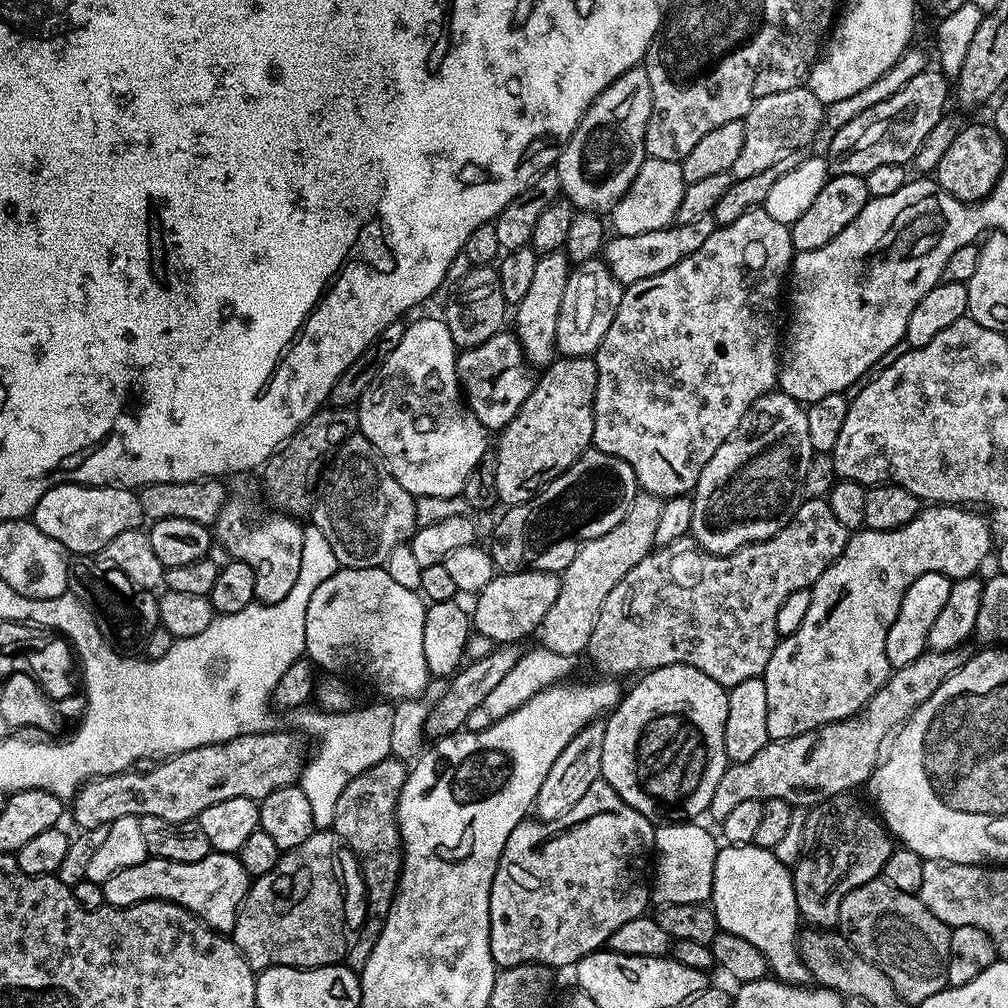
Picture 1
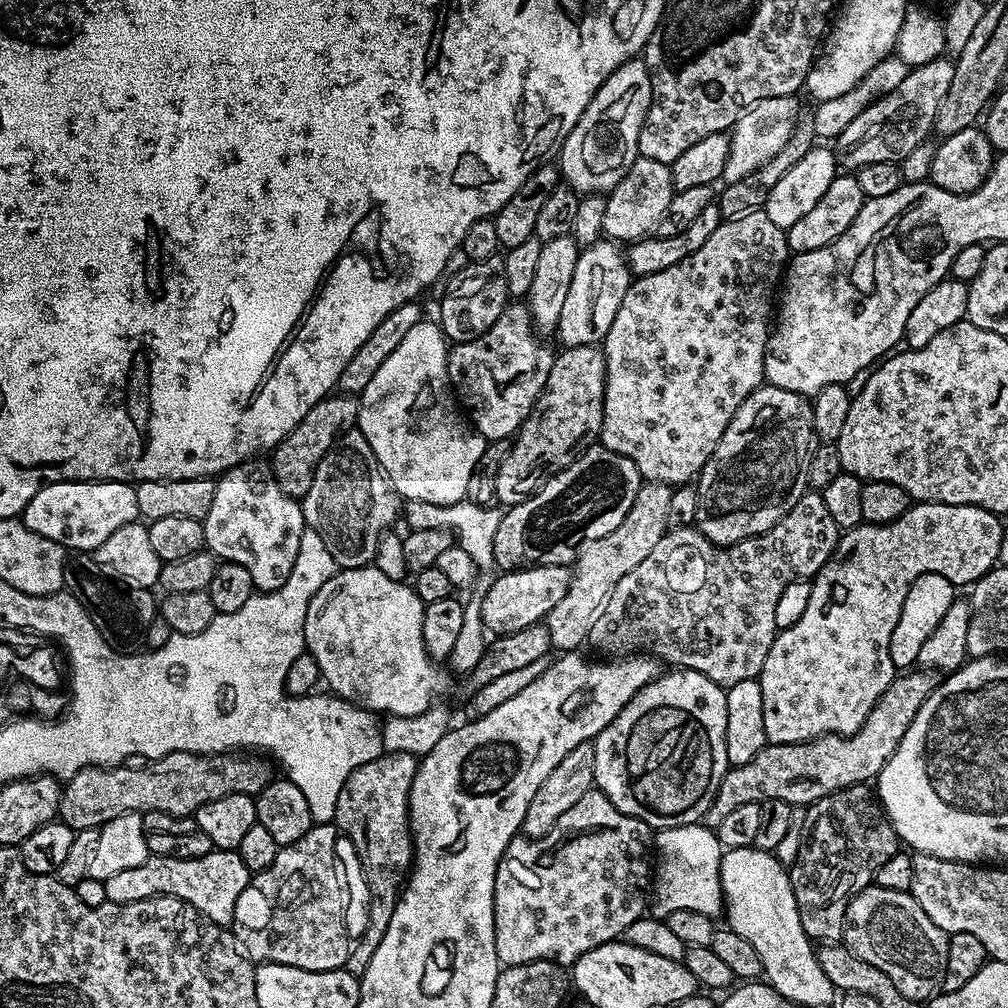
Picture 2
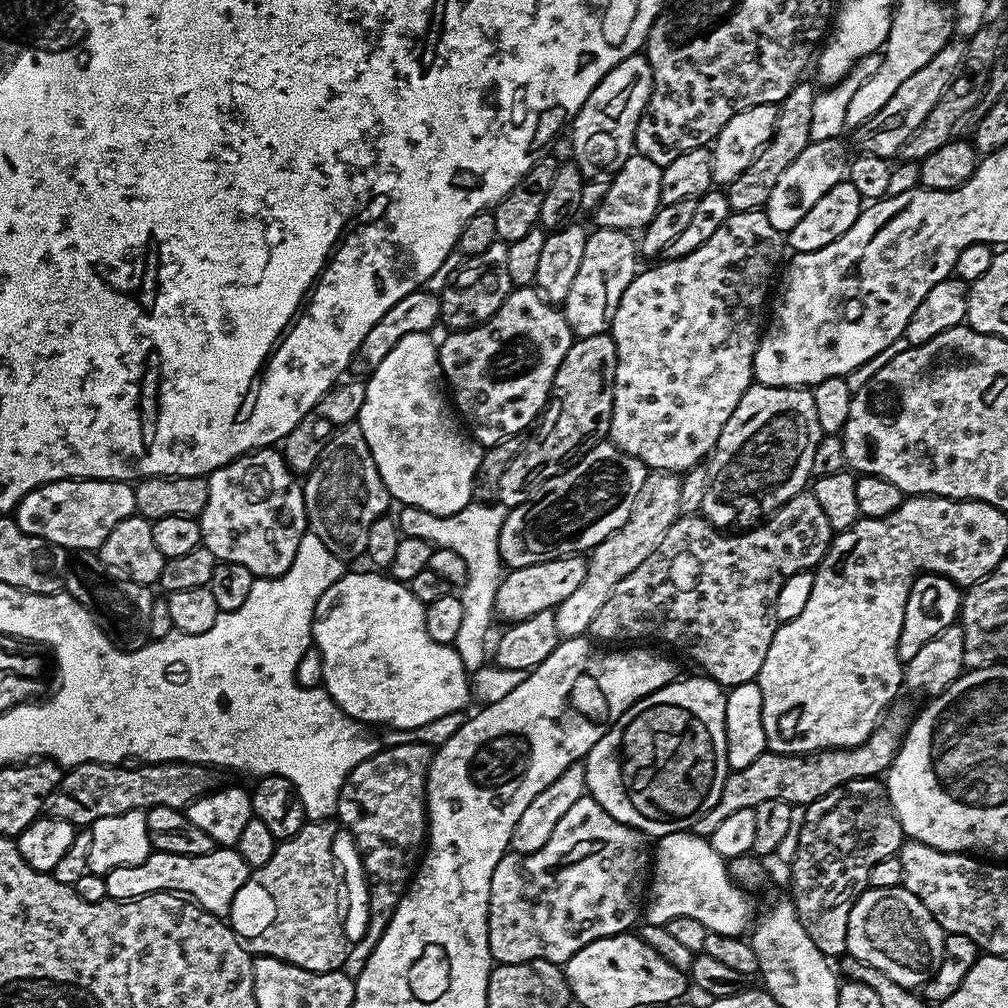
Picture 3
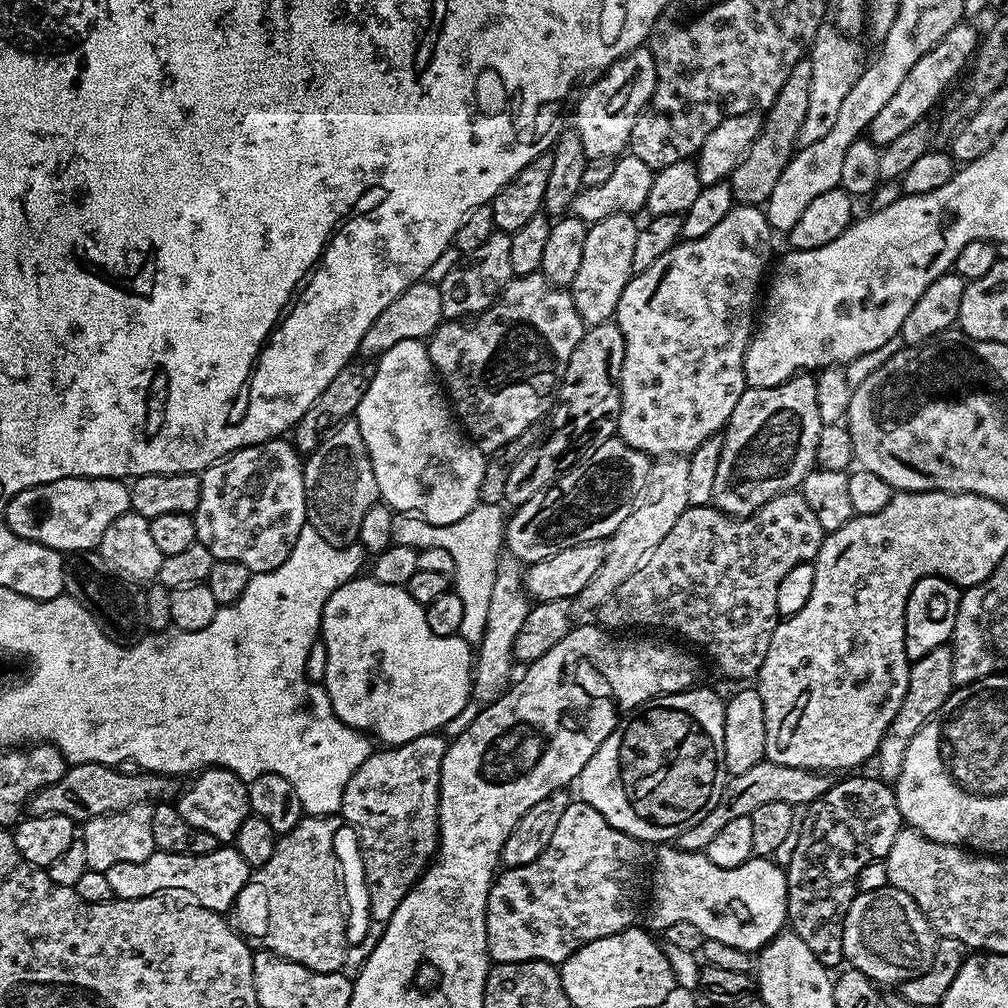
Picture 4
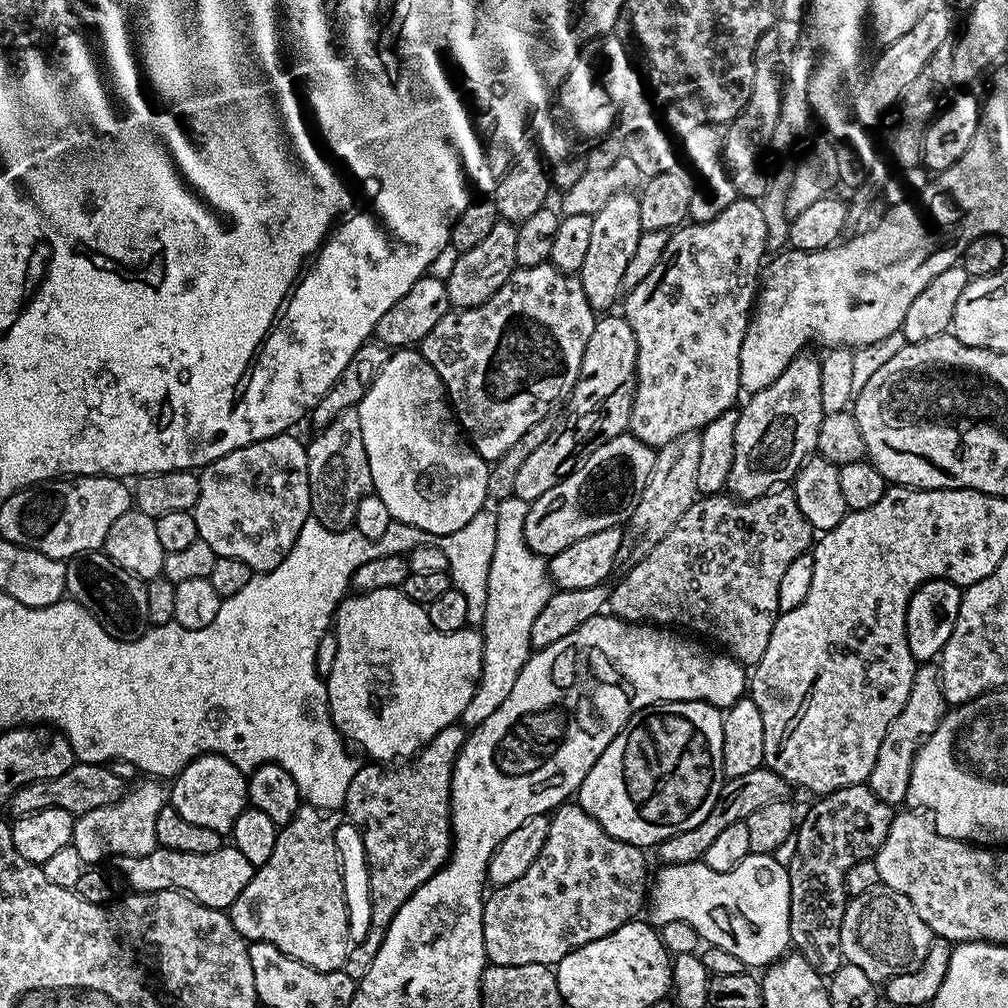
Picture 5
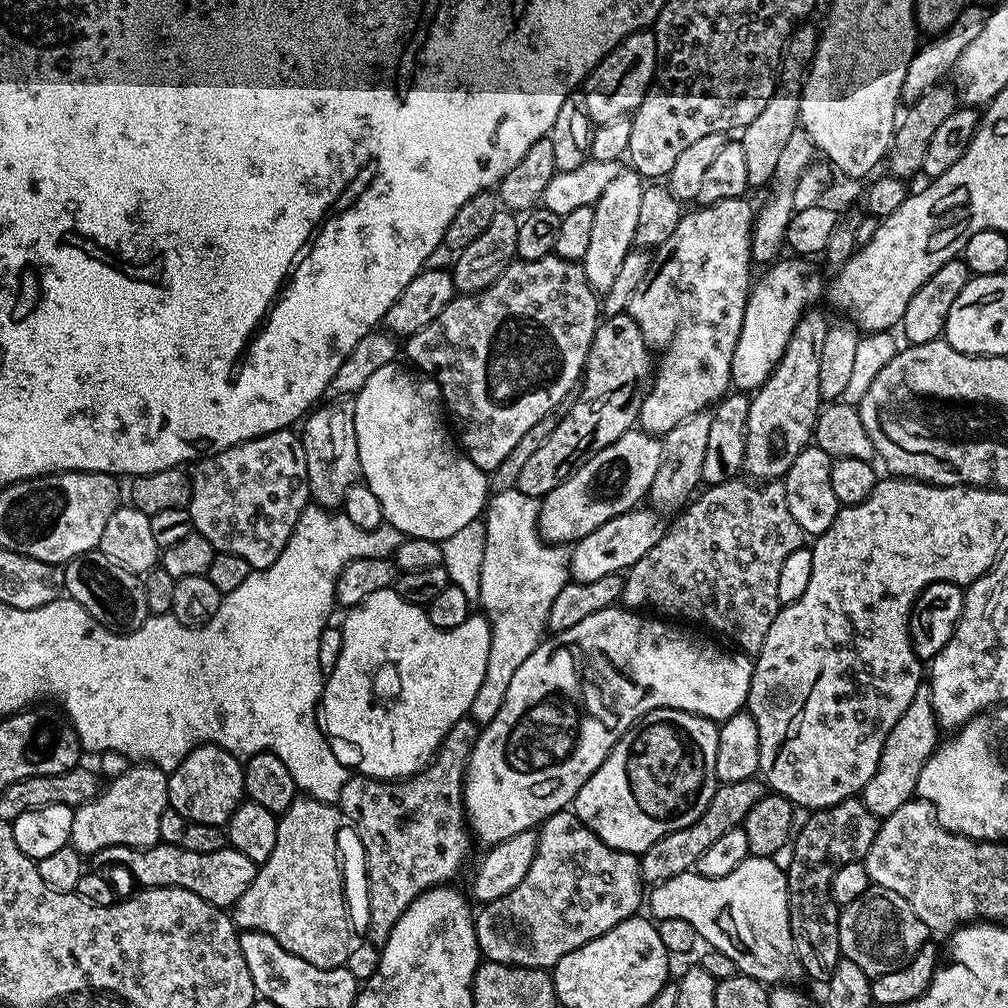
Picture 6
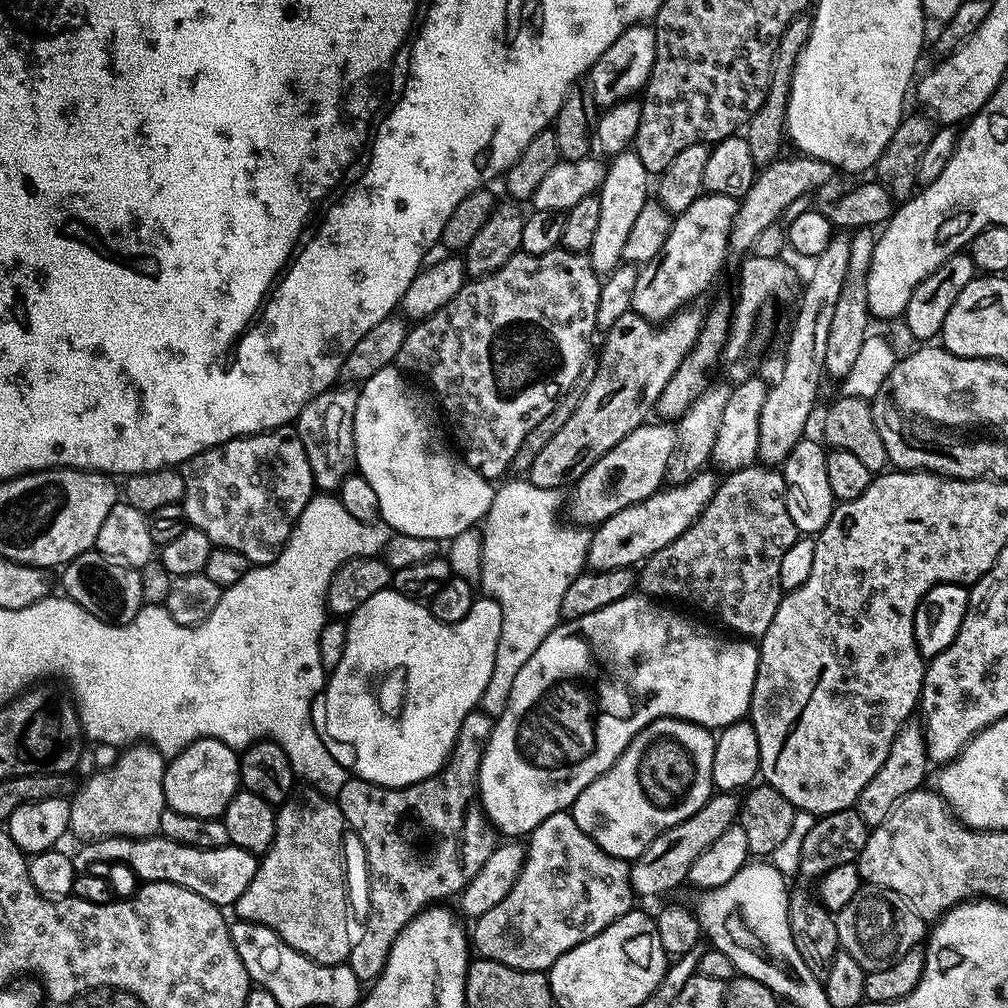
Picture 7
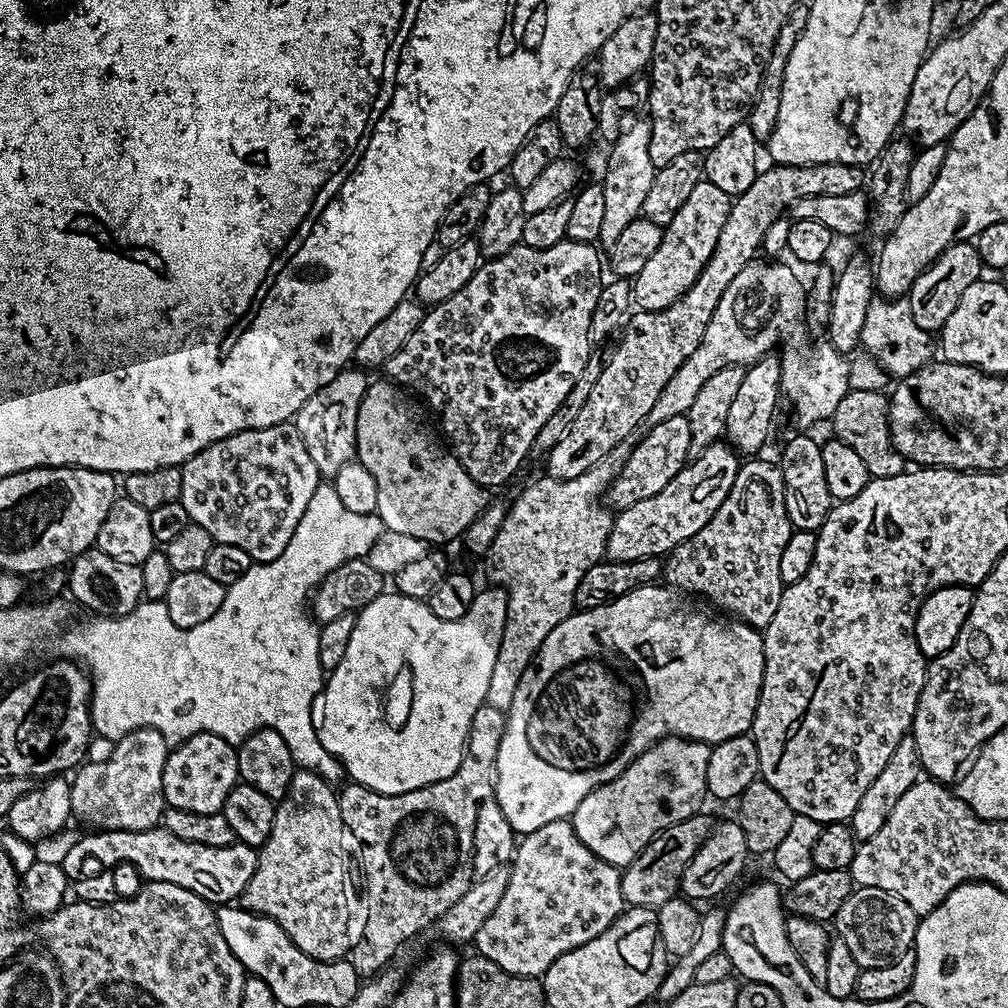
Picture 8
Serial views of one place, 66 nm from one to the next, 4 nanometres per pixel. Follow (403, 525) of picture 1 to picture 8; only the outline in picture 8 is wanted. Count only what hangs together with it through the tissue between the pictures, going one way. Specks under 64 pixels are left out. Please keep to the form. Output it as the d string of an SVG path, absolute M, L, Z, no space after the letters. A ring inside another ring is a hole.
M349 366L334 378L334 382L326 382L318 394L314 394L294 417L294 423L302 442L306 446L306 454L310 454L314 466L321 477L335 478L342 466L353 463L356 455L356 423L358 422L358 406L362 406L362 398L370 383L369 377L359 367Z

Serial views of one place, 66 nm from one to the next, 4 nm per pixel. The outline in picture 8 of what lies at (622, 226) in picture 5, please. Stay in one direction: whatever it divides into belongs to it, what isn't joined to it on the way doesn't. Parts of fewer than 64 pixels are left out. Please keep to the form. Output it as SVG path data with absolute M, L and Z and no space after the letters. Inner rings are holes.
M627 114L621 118L621 132L616 141L607 149L608 165L604 168L602 183L606 194L606 207L602 221L602 234L599 243L610 246L618 242L618 234L630 226L644 211L646 194L650 182L656 177L654 162L650 162L650 126L651 120L644 114Z

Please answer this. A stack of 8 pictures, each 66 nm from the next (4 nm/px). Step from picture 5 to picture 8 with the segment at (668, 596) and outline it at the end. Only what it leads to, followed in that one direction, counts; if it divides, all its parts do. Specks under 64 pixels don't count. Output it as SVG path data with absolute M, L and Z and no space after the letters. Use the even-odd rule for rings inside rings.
M748 458L741 463L734 486L730 486L726 502L714 510L714 518L694 538L686 538L669 552L662 564L662 580L667 587L703 598L713 609L757 630L767 626L778 602L782 602L786 586L778 570L782 550L794 531L786 514L780 469L773 461L760 459L764 458Z

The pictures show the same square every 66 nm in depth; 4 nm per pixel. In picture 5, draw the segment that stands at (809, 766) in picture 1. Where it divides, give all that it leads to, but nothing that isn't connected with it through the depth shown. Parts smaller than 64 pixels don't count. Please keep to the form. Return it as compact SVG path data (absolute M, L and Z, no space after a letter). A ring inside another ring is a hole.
M761 766L758 770L750 770L750 774L742 774L742 778L727 778L722 790L718 794L718 802L714 802L714 810L706 814L706 819L694 830L682 830L682 834L674 834L659 844L661 865L685 864L695 860L703 861L706 849L709 848L726 826L734 826L734 822L745 820L758 806L767 806L770 802L778 802L789 795L790 785L778 774L774 774L769 768Z

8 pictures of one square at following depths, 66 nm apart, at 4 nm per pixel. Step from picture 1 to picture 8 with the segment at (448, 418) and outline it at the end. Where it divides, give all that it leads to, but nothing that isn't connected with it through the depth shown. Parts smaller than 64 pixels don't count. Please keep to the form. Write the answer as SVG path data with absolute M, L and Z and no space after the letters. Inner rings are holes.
M387 378L379 379L373 379L369 383L362 398L362 406L358 406L355 459L366 466L366 470L370 470L378 486L376 512L382 518L387 531L410 534L414 538L427 540L432 546L444 546L447 540L452 540L455 536L463 537L470 524L486 507L485 489L474 482L434 428L432 433L432 428L426 421L416 420L416 408L408 401L409 393Z

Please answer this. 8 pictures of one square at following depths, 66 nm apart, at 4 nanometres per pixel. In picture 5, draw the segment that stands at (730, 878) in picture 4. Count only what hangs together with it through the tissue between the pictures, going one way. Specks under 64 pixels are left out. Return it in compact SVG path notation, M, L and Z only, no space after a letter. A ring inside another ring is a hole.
M750 854L734 866L734 870L719 872L710 870L699 860L685 864L666 864L657 867L646 893L646 920L653 926L666 922L690 922L705 945L721 948L734 954L745 969L763 970L776 963L789 951L792 944L790 934L790 878L785 865L776 861L775 855Z

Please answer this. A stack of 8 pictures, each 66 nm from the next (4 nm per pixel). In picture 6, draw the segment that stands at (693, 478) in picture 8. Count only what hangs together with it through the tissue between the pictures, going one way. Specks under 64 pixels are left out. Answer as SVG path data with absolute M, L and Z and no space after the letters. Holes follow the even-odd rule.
M637 506L610 522L602 522L598 530L590 530L586 538L577 540L571 545L568 557L568 570L572 580L594 582L597 578L606 578L606 574L623 573L634 566L642 554L646 554L664 537L666 520L659 511L648 506Z

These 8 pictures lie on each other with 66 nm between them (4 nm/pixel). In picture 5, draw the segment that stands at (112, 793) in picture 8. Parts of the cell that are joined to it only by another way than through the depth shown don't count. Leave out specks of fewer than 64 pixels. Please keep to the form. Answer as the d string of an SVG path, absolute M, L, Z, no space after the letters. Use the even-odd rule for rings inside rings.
M159 779L142 780L132 786L137 788L129 787L118 802L76 817L71 844L85 866L100 866L103 860L111 861L117 856L145 856L158 847L154 826L158 823L158 810L166 806L166 788Z

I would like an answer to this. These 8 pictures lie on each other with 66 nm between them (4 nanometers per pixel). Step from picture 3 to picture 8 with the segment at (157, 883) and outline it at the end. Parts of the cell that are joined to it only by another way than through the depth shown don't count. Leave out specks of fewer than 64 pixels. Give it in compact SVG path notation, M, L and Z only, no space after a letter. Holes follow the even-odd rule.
M162 826L146 830L92 830L89 836L76 840L64 852L62 867L69 881L80 879L87 860L97 860L97 865L112 870L115 864L133 864L145 877L145 881L170 882L182 886L198 898L207 900L213 906L224 906L235 901L245 886L254 878L257 849L239 842L230 846L198 846L198 842L182 842L174 838Z

